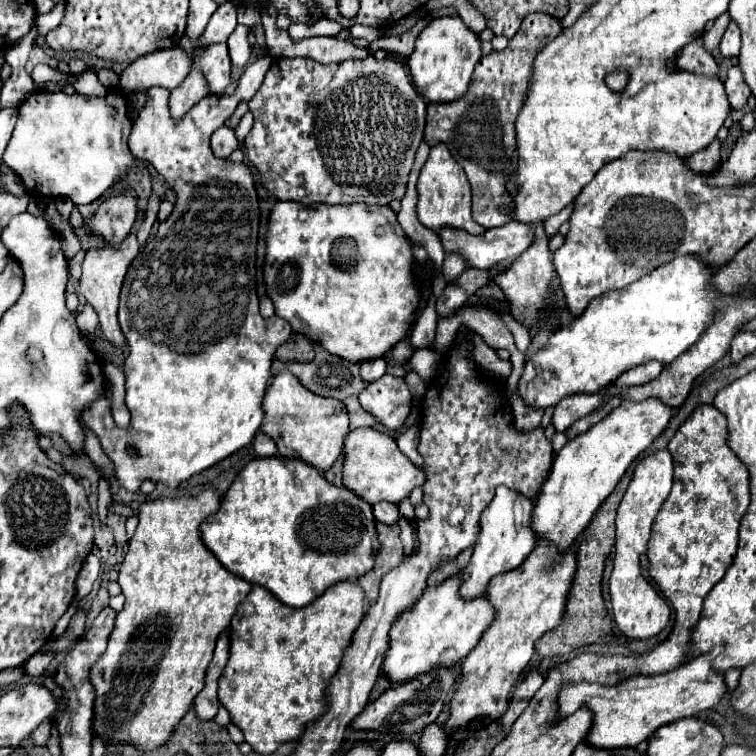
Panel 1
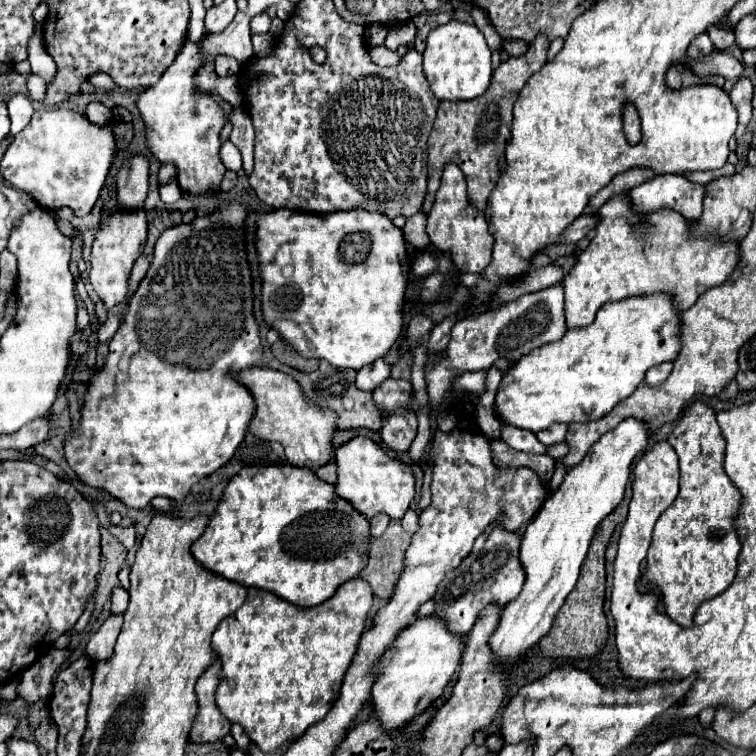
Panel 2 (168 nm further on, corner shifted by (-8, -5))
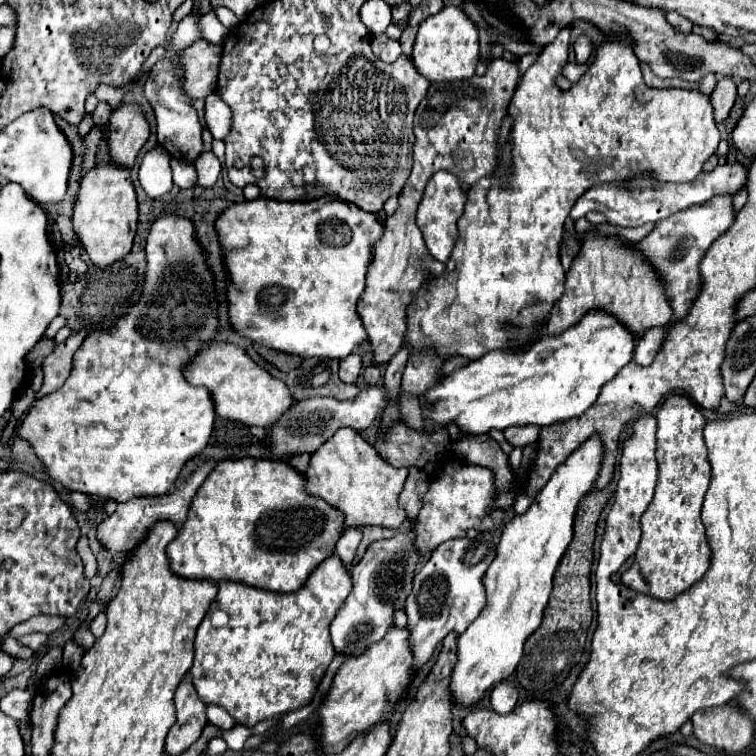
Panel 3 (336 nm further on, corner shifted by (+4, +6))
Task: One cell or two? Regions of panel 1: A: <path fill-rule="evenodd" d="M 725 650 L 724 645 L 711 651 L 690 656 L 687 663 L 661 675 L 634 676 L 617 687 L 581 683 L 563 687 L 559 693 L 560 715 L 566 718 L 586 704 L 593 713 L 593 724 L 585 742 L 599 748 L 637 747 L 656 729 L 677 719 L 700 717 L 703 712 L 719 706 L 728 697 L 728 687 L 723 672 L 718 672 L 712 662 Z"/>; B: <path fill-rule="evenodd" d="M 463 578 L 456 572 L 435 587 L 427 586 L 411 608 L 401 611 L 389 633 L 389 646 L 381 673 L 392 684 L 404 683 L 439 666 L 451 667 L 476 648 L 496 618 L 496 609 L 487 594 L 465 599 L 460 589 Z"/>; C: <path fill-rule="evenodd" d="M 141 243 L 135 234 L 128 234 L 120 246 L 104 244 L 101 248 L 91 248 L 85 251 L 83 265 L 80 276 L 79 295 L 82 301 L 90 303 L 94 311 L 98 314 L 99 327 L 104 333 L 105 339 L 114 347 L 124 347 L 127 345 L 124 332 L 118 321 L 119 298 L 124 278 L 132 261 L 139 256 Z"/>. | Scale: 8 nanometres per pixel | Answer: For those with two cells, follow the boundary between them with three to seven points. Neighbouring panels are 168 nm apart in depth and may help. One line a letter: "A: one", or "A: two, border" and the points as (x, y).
A: one
B: one
C: one

